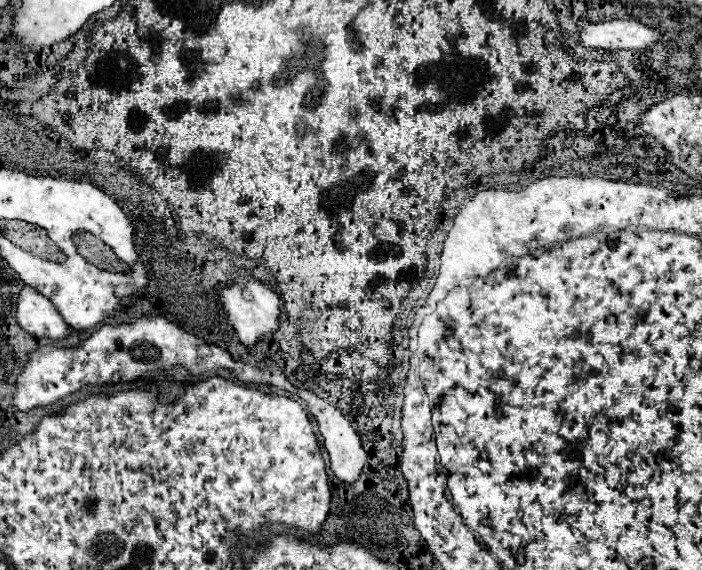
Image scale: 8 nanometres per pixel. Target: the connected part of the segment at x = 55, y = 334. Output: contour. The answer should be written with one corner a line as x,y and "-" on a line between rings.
22,286
16,302
16,318
18,324
38,336
46,336
52,340
60,340
68,334
68,324
56,312
56,308
46,300
36,288

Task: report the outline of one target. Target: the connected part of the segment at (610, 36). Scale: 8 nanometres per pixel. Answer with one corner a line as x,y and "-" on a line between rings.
610,20
588,24
580,30
578,42
590,50
646,48
658,40
658,32
634,20

